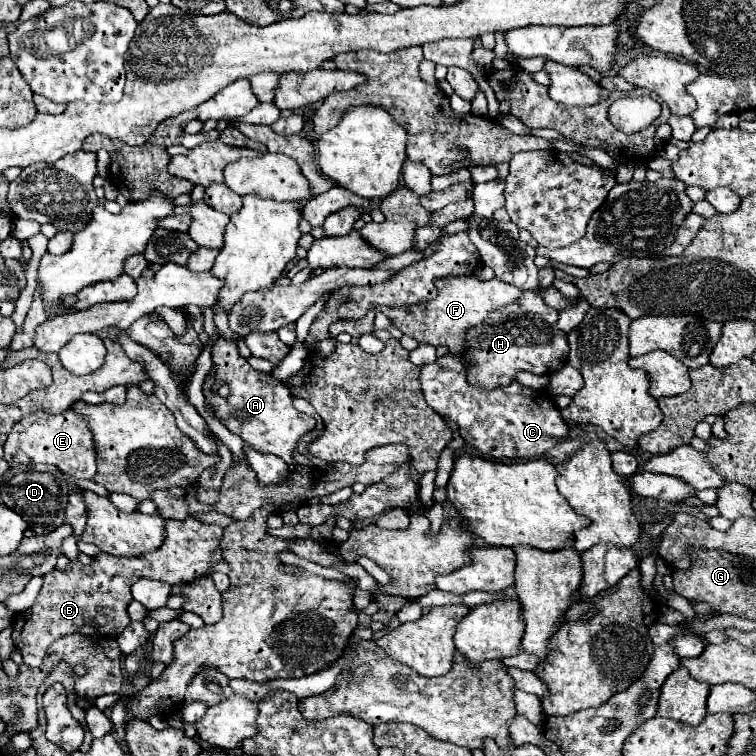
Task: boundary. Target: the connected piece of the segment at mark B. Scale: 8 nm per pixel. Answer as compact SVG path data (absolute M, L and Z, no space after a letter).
M197 518L187 520L167 520L165 522L165 542L159 550L145 556L111 556L97 554L89 566L81 562L71 562L65 572L53 570L43 576L41 592L29 612L21 614L13 622L13 642L23 654L23 662L29 666L41 666L47 648L61 636L79 632L87 636L105 636L109 632L123 632L131 618L127 614L127 604L131 602L131 582L137 578L153 578L167 584L191 582L205 576L213 564L221 560L219 540L223 528L219 524L207 524Z

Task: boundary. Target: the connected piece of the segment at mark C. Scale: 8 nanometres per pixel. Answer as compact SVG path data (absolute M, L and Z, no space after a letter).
M445 354L433 364L421 368L421 388L425 402L443 418L457 424L461 438L477 448L485 458L493 460L531 460L543 456L567 434L569 426L561 418L557 406L539 390L531 390L519 382L499 388L475 388L467 380L467 364L461 354Z

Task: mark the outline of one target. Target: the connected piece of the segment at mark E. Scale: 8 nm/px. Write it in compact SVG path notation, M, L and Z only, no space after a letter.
M65 410L61 414L51 412L33 412L25 416L19 424L13 426L7 442L5 456L9 466L35 466L35 464L53 464L65 474L73 474L77 478L93 480L97 474L95 462L95 444L91 430L87 426L87 418L75 414L75 410Z

